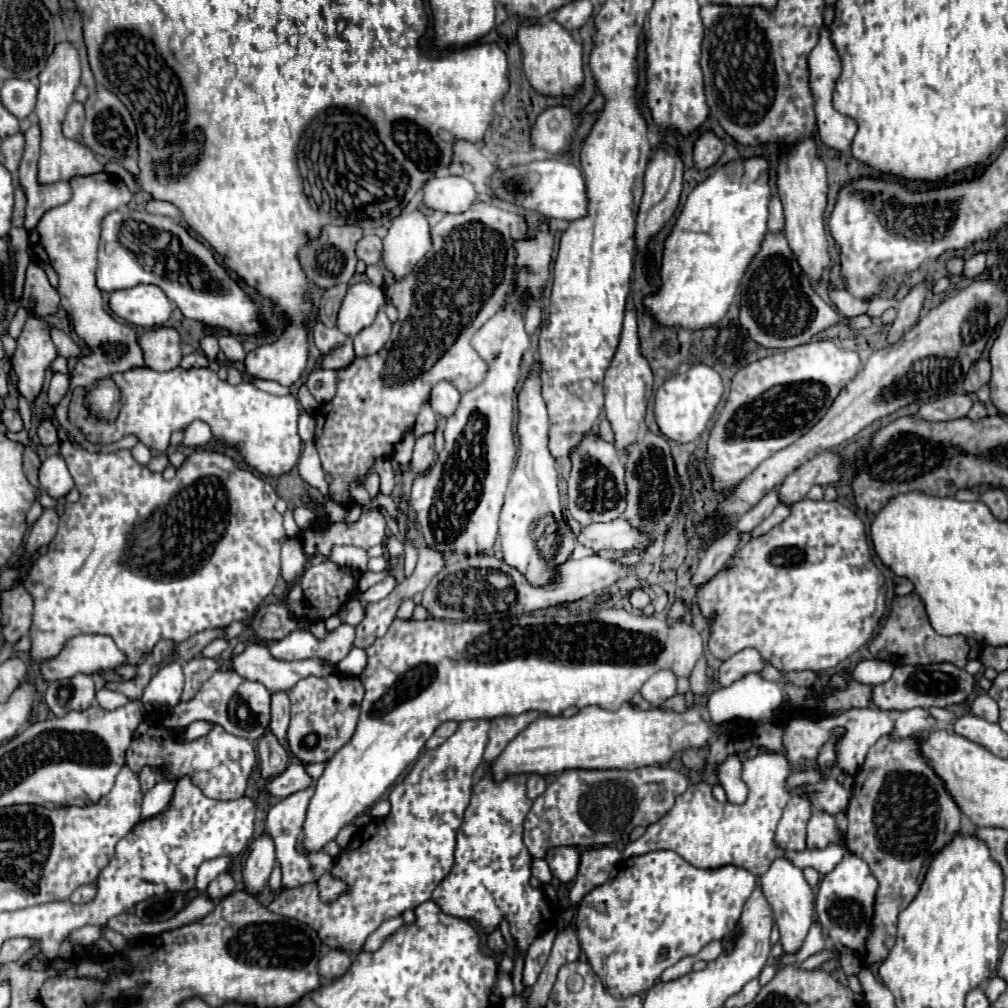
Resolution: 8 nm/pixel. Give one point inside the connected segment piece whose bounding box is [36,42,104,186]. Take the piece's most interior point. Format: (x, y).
(61, 158)

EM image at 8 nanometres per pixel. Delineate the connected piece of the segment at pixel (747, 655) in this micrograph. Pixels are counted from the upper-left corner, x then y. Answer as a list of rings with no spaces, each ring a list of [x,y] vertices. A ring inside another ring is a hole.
[[[742,650],[738,654],[734,654],[730,660],[722,662],[720,672],[718,672],[718,682],[720,686],[730,686],[736,680],[744,678],[746,674],[752,672],[762,672],[762,668],[766,666],[766,660],[760,656],[758,650]]]

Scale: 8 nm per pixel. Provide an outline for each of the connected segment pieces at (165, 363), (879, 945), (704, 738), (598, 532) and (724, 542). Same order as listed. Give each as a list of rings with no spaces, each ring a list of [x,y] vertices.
[[[152,328],[140,336],[146,366],[156,372],[168,372],[180,366],[182,344],[174,328]]]
[[[886,734],[870,748],[862,768],[854,776],[846,810],[846,846],[852,854],[866,860],[880,884],[864,964],[876,964],[888,956],[896,942],[896,918],[900,910],[918,894],[934,852],[940,852],[960,832],[962,812],[948,794],[944,780],[924,758],[920,744],[920,736],[892,740]]]
[[[628,702],[616,712],[600,706],[586,706],[570,718],[540,716],[528,724],[490,764],[490,774],[494,782],[502,782],[516,774],[538,774],[546,778],[574,768],[634,770],[652,764],[666,764],[674,754],[686,748],[706,746],[708,740],[718,734],[718,730],[720,726],[702,718],[700,706],[688,708],[684,714],[666,712],[660,708],[640,710]]]
[[[622,518],[588,524],[580,534],[576,534],[576,540],[592,550],[632,550],[650,546],[650,542],[644,540],[640,532],[634,532],[634,528],[630,528]]]
[[[730,526],[720,538],[716,538],[712,542],[712,546],[706,550],[706,554],[702,556],[698,568],[694,570],[692,584],[694,586],[704,584],[714,574],[718,574],[730,562],[730,558],[734,556],[734,552],[736,552],[736,548],[740,544],[740,538],[742,538],[742,534],[738,532],[736,526]]]

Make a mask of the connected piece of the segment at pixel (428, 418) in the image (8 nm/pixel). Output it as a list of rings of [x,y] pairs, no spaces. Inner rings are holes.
[[[424,404],[418,416],[418,422],[414,426],[414,436],[420,438],[428,432],[436,432],[436,412],[430,408],[430,404]]]

